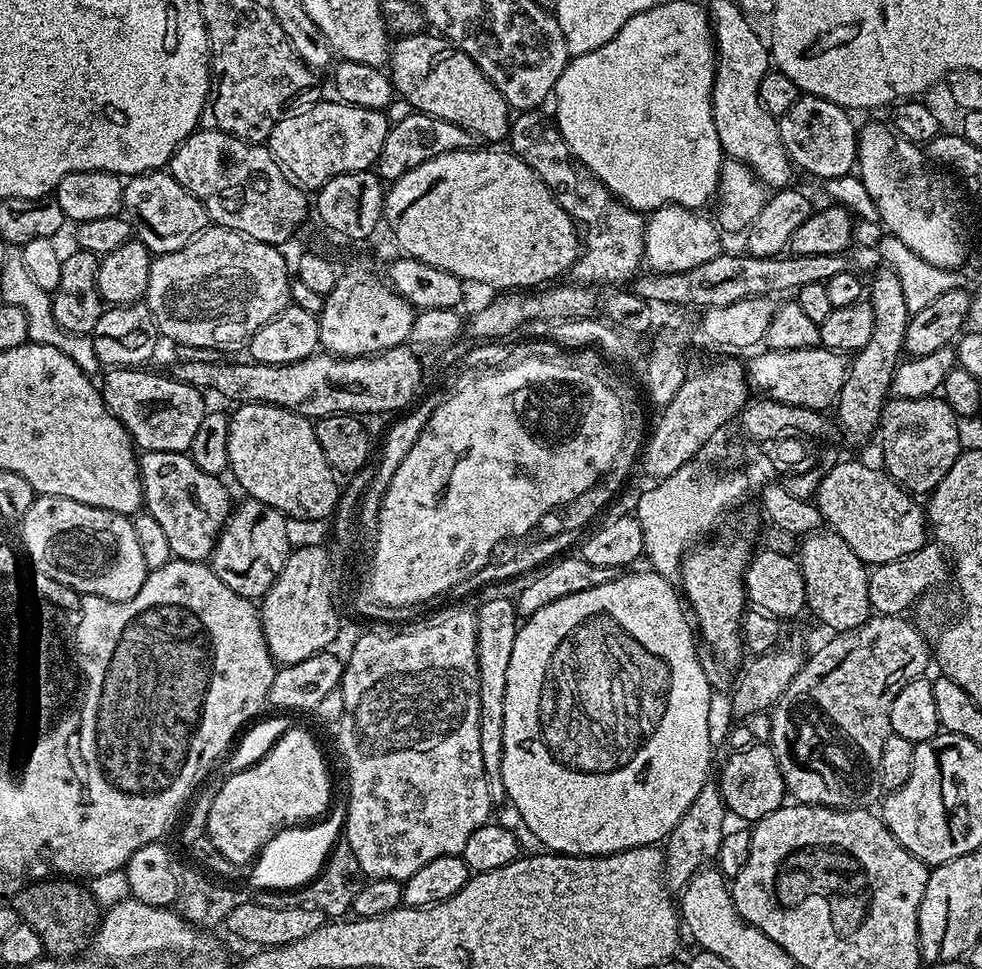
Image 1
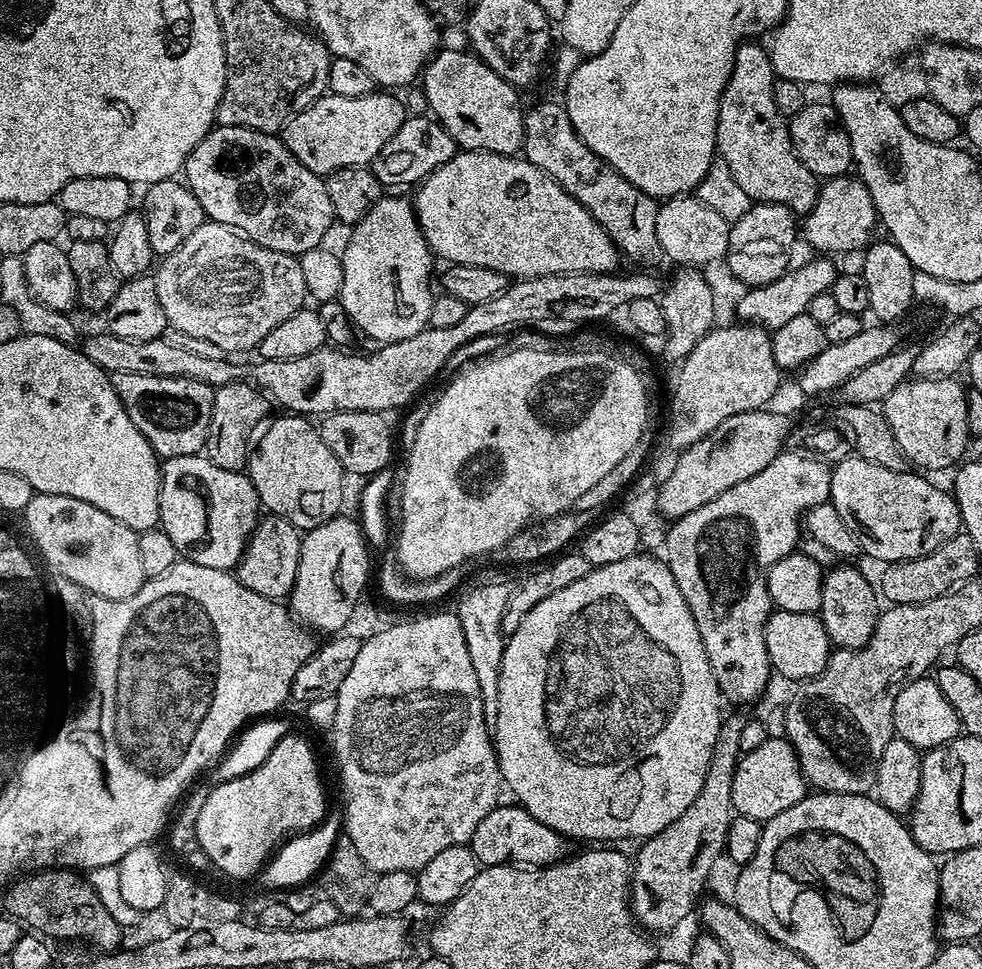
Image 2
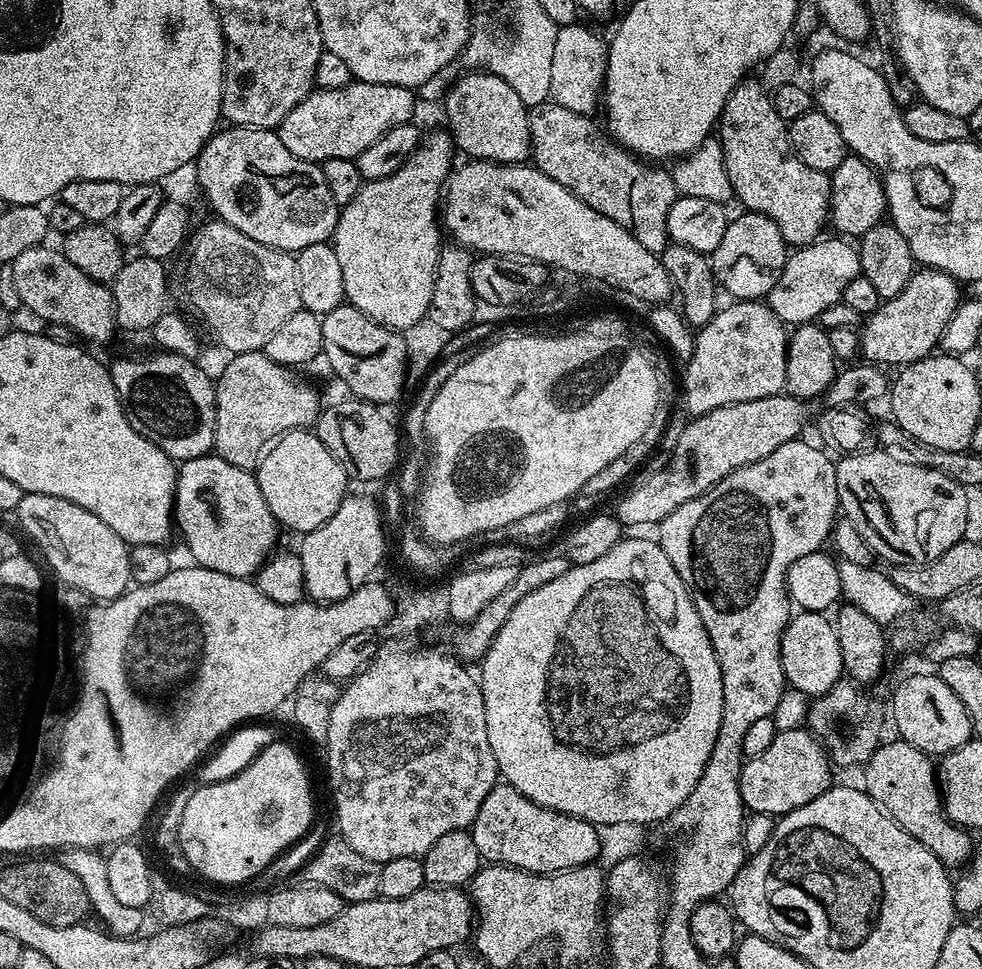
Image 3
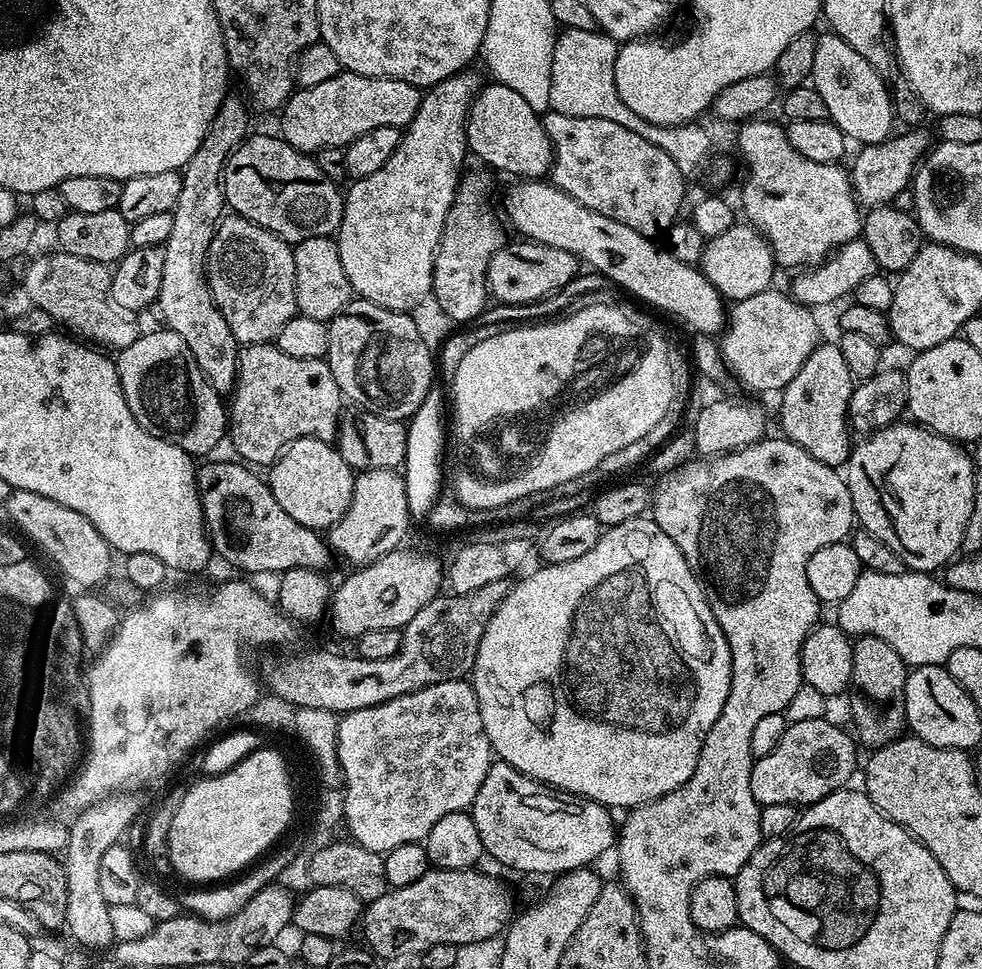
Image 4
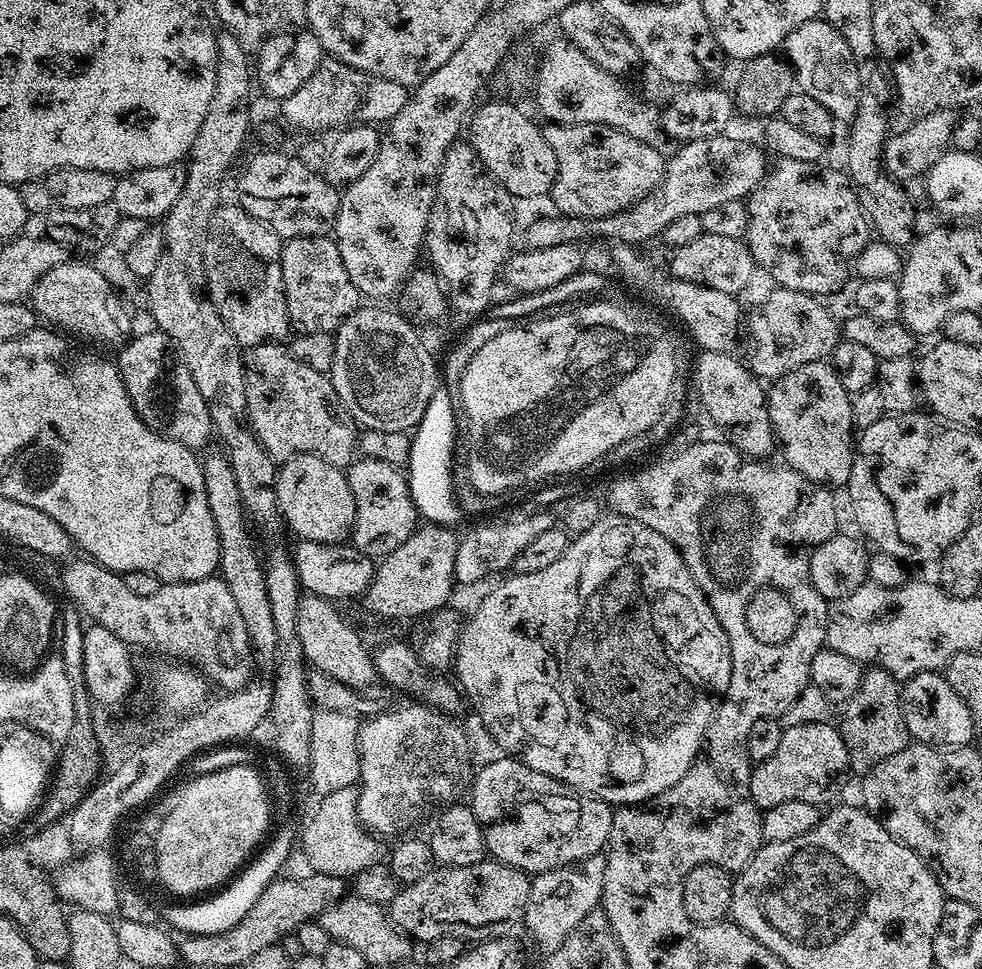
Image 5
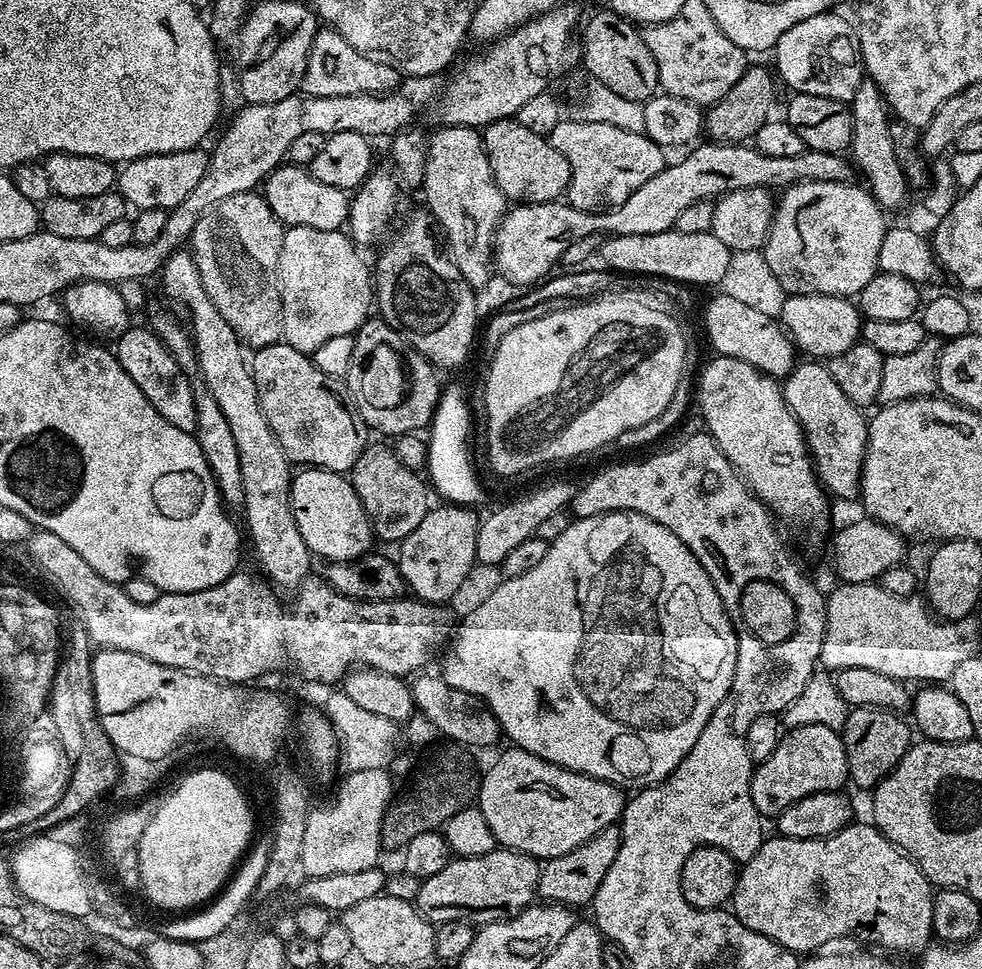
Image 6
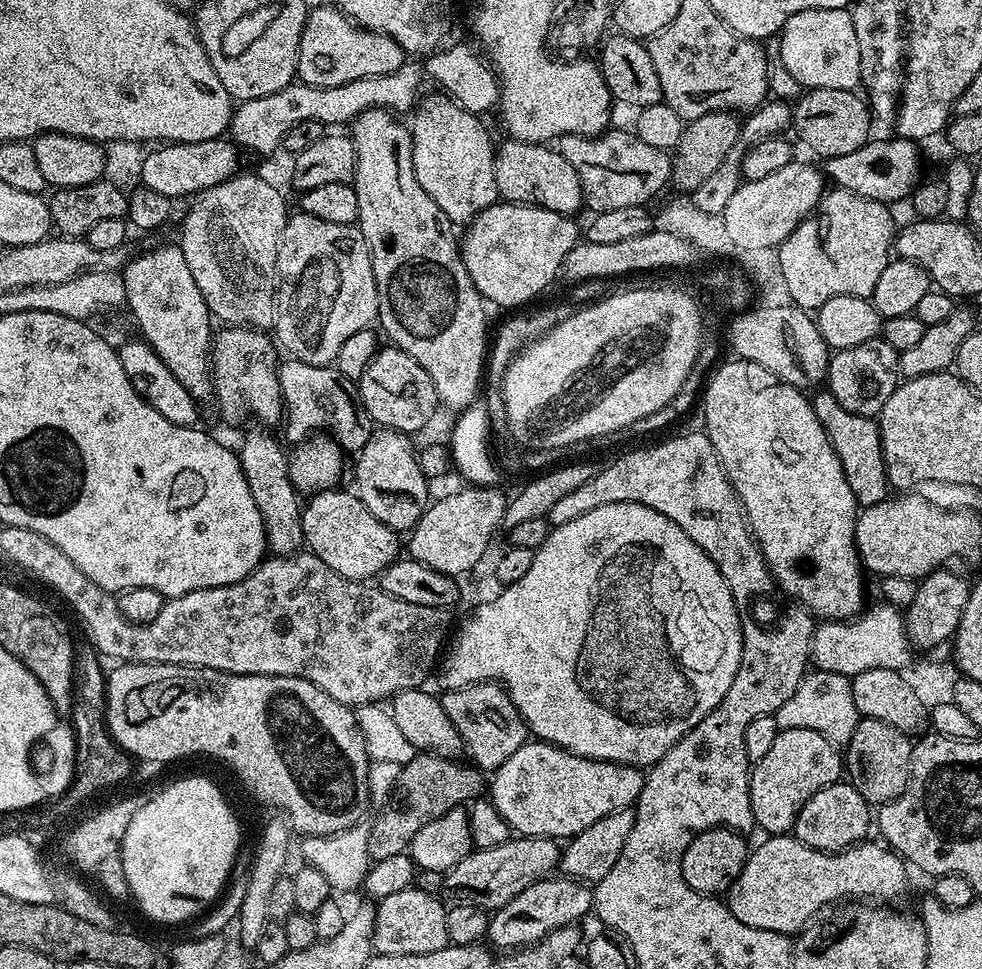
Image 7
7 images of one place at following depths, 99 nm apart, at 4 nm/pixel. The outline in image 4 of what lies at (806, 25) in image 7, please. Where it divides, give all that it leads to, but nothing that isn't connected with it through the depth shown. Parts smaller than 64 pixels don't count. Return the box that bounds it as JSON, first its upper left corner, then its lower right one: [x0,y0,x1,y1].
[810,34,894,145]

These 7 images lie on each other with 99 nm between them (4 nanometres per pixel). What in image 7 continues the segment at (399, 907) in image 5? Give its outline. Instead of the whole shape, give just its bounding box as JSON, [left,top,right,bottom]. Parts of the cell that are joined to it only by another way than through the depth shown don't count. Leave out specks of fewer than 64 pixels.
[444,835,561,910]

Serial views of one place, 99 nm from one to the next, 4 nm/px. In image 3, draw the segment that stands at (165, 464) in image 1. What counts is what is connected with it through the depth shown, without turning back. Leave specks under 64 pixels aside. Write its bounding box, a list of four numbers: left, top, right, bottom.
[174,454,278,577]

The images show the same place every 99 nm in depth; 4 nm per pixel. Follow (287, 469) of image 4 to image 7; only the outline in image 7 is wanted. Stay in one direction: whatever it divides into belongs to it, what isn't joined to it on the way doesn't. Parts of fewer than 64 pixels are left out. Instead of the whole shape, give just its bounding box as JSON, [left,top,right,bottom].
[302,486,402,582]

